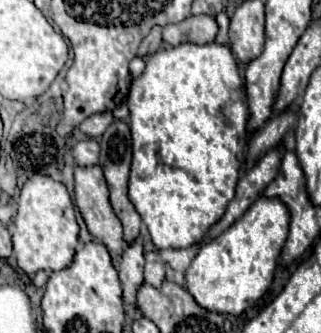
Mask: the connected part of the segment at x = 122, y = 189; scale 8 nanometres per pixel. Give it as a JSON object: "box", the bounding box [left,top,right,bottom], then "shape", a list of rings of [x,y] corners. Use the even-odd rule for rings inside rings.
{"box":[100,119,142,243],"shape":[[[114,119],[112,125],[104,131],[102,141],[100,141],[100,167],[104,171],[108,189],[110,189],[110,201],[114,207],[114,213],[118,215],[118,219],[124,225],[124,239],[126,243],[130,243],[136,235],[140,235],[140,225],[142,219],[138,215],[138,211],[134,211],[134,205],[128,199],[128,173],[130,173],[130,161],[132,161],[132,147],[130,147],[130,127],[128,123]]]}

